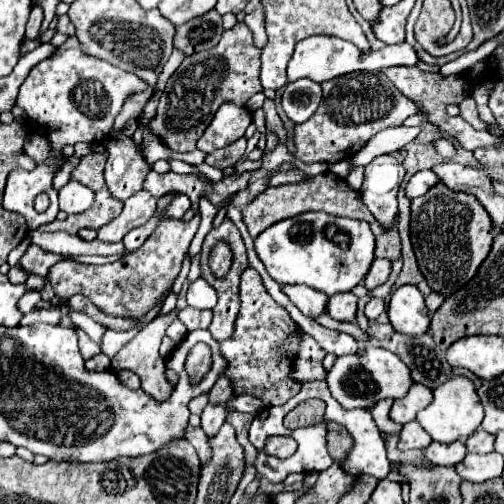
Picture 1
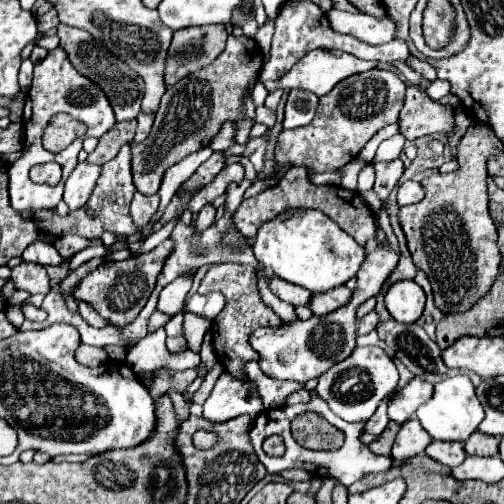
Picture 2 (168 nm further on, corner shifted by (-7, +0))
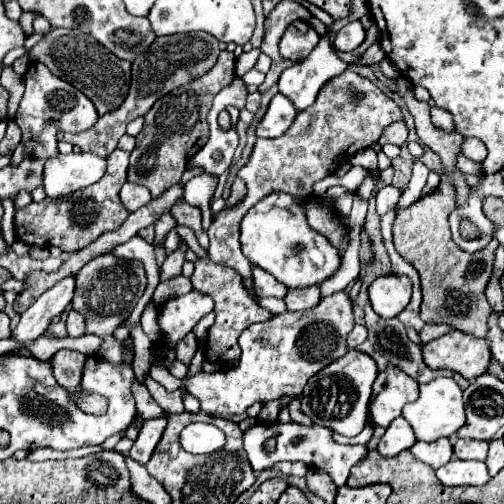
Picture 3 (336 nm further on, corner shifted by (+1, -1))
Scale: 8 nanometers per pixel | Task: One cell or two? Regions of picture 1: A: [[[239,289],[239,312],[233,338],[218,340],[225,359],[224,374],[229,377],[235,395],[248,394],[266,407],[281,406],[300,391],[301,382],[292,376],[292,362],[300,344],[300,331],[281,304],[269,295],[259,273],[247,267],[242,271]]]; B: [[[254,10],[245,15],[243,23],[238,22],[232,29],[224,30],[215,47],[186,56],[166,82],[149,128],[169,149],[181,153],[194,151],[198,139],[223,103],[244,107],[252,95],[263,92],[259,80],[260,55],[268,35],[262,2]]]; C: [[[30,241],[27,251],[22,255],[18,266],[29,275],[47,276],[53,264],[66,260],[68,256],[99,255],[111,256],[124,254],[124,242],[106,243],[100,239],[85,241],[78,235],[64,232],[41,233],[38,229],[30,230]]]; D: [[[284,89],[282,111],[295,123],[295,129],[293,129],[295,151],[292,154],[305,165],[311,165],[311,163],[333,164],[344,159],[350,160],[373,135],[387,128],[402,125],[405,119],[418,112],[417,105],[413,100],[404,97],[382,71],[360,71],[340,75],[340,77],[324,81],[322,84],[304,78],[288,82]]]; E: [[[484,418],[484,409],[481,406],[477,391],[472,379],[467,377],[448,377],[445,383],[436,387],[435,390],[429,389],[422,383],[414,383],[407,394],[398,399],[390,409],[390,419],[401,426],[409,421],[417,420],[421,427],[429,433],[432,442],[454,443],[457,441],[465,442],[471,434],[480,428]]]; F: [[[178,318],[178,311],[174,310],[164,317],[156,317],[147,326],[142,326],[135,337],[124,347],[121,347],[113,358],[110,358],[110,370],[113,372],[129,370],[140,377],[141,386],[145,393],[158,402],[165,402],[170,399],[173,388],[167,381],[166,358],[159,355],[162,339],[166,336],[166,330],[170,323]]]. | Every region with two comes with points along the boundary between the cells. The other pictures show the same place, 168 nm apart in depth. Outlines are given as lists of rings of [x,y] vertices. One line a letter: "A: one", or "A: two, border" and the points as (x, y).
A: one
B: two, border (244, 21), (244, 24), (250, 30), (253, 43), (261, 49)
C: two, border (32, 245), (36, 244), (45, 251), (55, 252), (66, 257)
D: two, border (321, 84), (319, 105), (309, 118), (295, 124)
E: two, border (432, 390), (432, 398), (416, 413), (416, 419)
F: one

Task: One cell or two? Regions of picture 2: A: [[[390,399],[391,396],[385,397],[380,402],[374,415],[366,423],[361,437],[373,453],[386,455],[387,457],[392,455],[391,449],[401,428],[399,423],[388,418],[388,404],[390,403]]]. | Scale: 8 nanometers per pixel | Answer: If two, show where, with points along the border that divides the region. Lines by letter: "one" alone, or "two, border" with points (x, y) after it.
A: two, border (391, 420), (380, 433), (368, 444)

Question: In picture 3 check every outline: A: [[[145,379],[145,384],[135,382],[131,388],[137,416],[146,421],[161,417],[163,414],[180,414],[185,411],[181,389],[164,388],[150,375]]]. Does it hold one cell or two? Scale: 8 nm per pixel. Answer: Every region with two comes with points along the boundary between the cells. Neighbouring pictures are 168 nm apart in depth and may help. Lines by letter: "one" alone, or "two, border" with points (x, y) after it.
A: two, border (144, 384), (149, 395), (165, 413)

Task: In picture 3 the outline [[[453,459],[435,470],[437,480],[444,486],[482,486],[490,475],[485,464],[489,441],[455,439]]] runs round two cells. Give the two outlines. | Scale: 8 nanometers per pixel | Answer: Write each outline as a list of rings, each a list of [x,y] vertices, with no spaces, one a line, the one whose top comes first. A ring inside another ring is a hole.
[[[455,439],[453,441],[453,457],[459,460],[486,461],[489,441]]]
[[[453,457],[445,466],[435,470],[437,480],[444,486],[482,486],[490,475],[485,461],[462,461]]]

